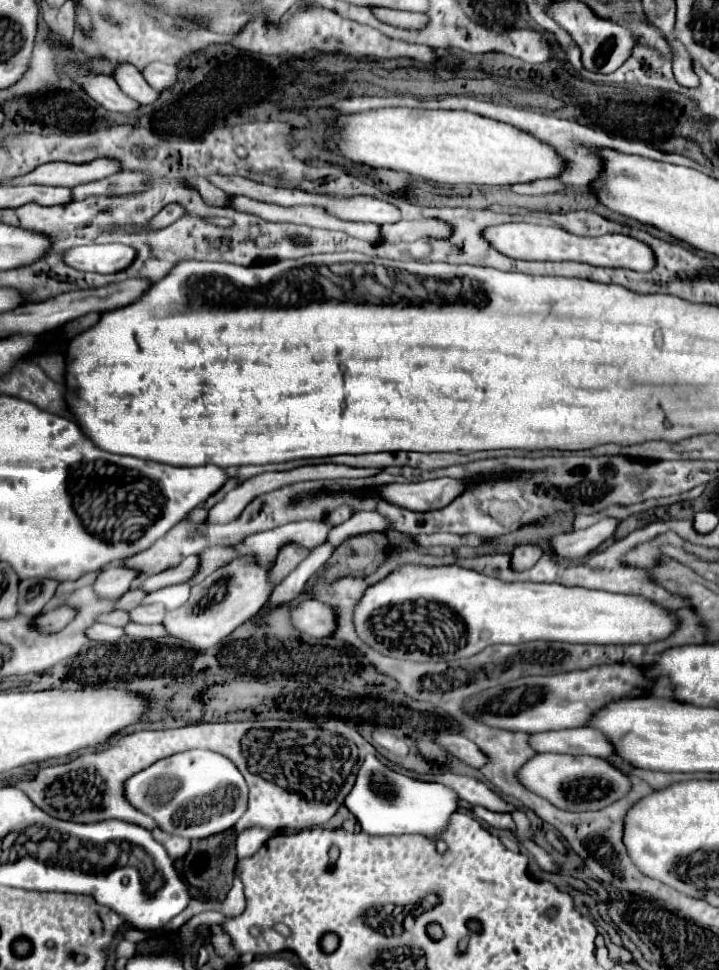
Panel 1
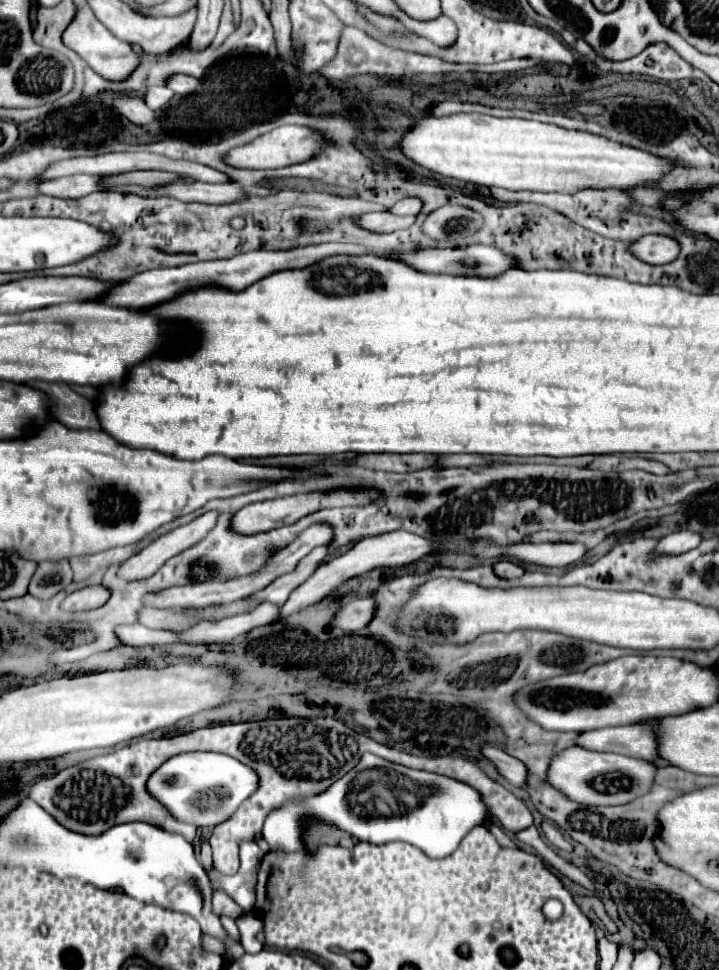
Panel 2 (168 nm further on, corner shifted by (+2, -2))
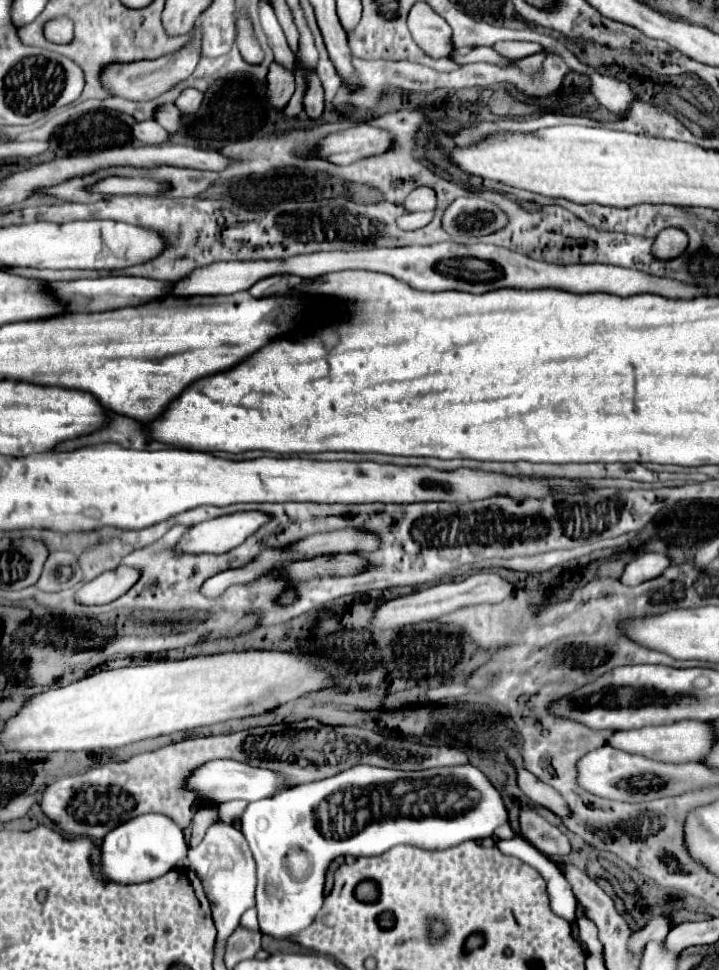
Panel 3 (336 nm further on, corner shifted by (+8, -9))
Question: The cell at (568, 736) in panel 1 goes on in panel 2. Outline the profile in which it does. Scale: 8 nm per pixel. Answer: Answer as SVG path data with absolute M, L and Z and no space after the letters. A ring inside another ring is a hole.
M650 724L590 730L578 736L578 746L596 752L614 752L644 760L658 760L658 734Z

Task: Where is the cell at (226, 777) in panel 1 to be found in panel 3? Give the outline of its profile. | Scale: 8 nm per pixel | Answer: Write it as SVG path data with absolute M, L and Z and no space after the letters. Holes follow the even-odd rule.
M208 761L202 767L194 769L184 781L182 787L190 789L194 793L194 807L218 807L226 801L234 799L244 799L244 801L260 801L264 797L270 797L272 793L280 791L284 787L284 777L280 773L268 771L268 769L258 769L248 763L240 761Z

